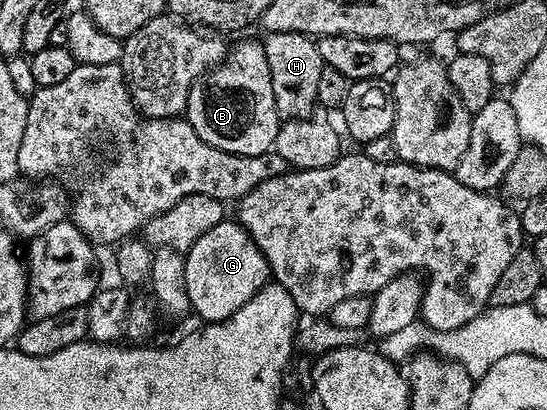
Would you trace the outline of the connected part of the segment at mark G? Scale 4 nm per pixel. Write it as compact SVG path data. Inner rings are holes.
M223 218L219 224L212 226L212 230L204 230L200 238L191 246L190 251L185 253L186 265L184 266L184 282L188 282L188 298L193 315L199 316L199 321L213 322L216 320L226 320L244 302L248 302L260 289L271 283L272 273L270 264L256 246L256 242L251 238L250 233L241 224L230 218Z

